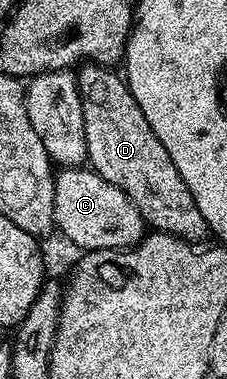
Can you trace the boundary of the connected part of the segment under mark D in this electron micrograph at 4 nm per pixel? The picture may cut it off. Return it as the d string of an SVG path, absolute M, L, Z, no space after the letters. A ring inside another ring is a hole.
M85 64L76 71L77 87L83 104L83 124L87 140L87 162L107 184L115 184L135 204L146 227L162 234L174 234L189 242L201 242L211 231L203 212L195 204L195 196L183 184L179 168L171 164L167 148L155 136L147 116L131 96L129 83L116 74L116 69L96 64Z

